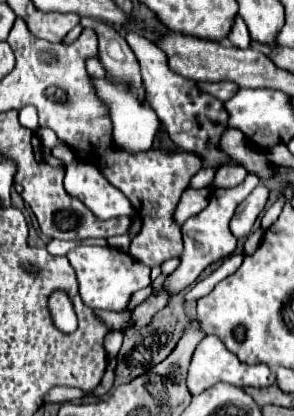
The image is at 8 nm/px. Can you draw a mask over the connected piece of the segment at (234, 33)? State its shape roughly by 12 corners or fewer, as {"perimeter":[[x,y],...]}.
{"perimeter":[[236,17],[228,39],[240,49],[250,47],[250,33]]}

